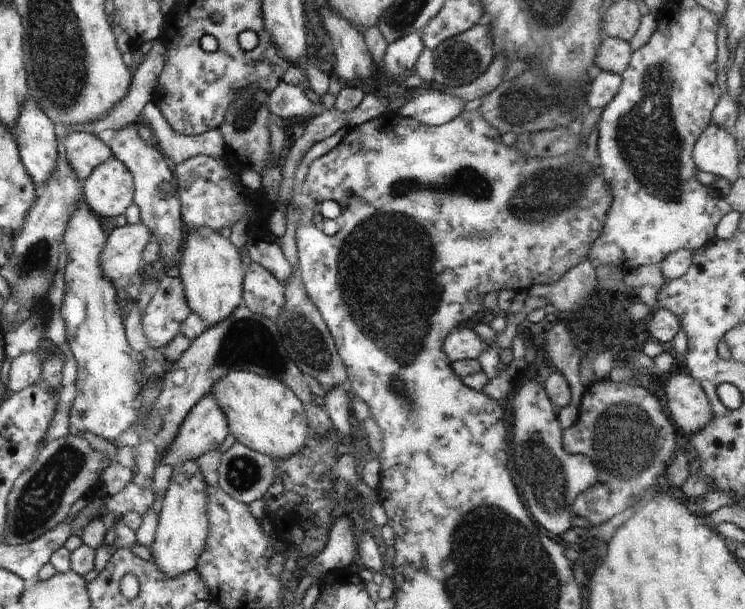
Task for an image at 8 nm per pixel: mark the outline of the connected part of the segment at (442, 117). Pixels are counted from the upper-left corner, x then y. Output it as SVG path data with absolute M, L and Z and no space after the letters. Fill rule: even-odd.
M432 90L410 99L396 113L426 126L440 126L460 116L465 104L458 95Z

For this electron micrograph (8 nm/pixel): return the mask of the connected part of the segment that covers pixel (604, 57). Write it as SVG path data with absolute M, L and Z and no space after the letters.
M607 37L601 40L595 63L602 71L621 75L628 68L633 50L630 43L619 38Z

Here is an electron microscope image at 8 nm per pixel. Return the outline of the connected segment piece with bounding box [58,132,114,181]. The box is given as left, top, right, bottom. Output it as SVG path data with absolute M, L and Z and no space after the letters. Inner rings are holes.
M72 133L67 137L62 136L58 142L58 151L68 159L71 169L74 169L82 181L86 180L99 164L114 157L110 147L94 133Z

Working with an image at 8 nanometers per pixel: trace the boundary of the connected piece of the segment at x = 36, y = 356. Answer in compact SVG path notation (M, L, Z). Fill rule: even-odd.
M40 352L22 354L11 360L11 369L6 388L9 392L21 391L30 385L42 382L42 358Z

